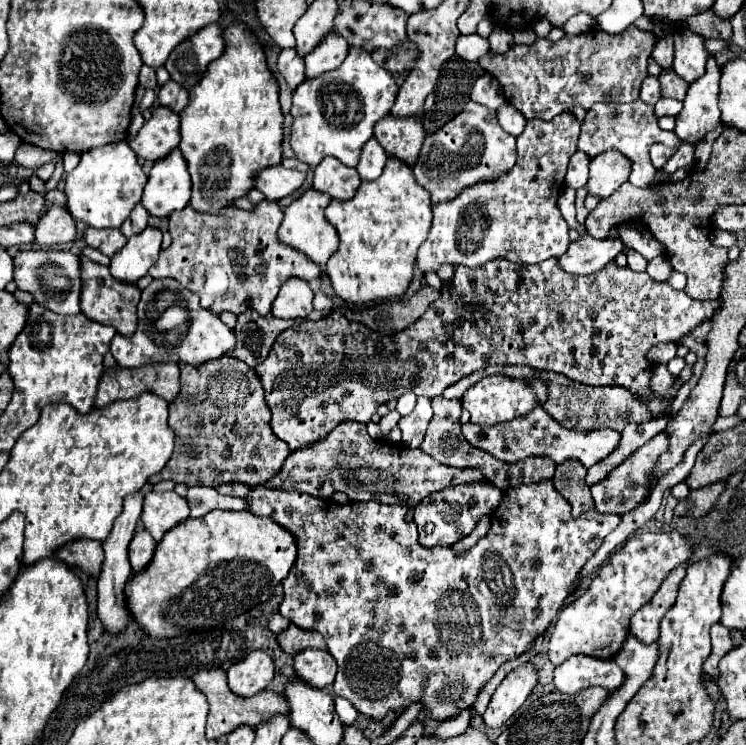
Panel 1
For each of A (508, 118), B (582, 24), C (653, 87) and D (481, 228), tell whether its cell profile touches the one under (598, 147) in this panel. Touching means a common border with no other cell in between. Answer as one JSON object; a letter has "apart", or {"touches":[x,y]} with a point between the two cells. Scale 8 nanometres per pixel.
{"A":"apart","B":"apart","C":{"touches":[646,101]},"D":{"touches":[579,135]}}

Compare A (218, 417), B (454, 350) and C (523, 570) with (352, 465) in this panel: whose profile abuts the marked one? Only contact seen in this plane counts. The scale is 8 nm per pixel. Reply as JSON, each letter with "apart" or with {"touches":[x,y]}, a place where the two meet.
{"A":{"touches":[279,470]},"B":{"touches":[329,433]},"C":{"touches":[297,491]}}

